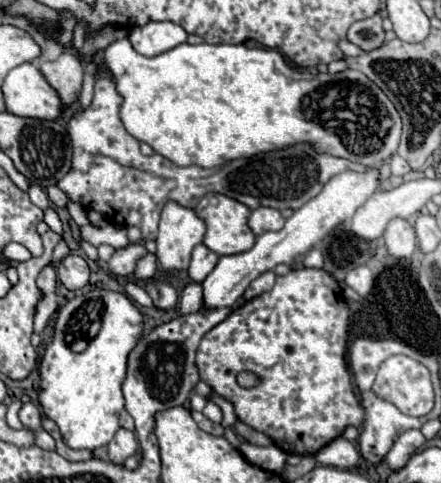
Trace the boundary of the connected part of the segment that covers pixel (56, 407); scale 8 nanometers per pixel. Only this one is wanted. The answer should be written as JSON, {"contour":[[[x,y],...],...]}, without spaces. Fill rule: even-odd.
{"contour":[[[91,289],[71,299],[65,307],[59,309],[55,321],[53,341],[47,345],[45,355],[39,365],[41,387],[39,403],[43,413],[53,419],[63,435],[63,441],[71,449],[99,449],[111,441],[119,429],[119,413],[125,407],[123,399],[123,381],[127,373],[127,357],[137,345],[143,333],[143,315],[137,305],[123,293],[107,289]]]}

